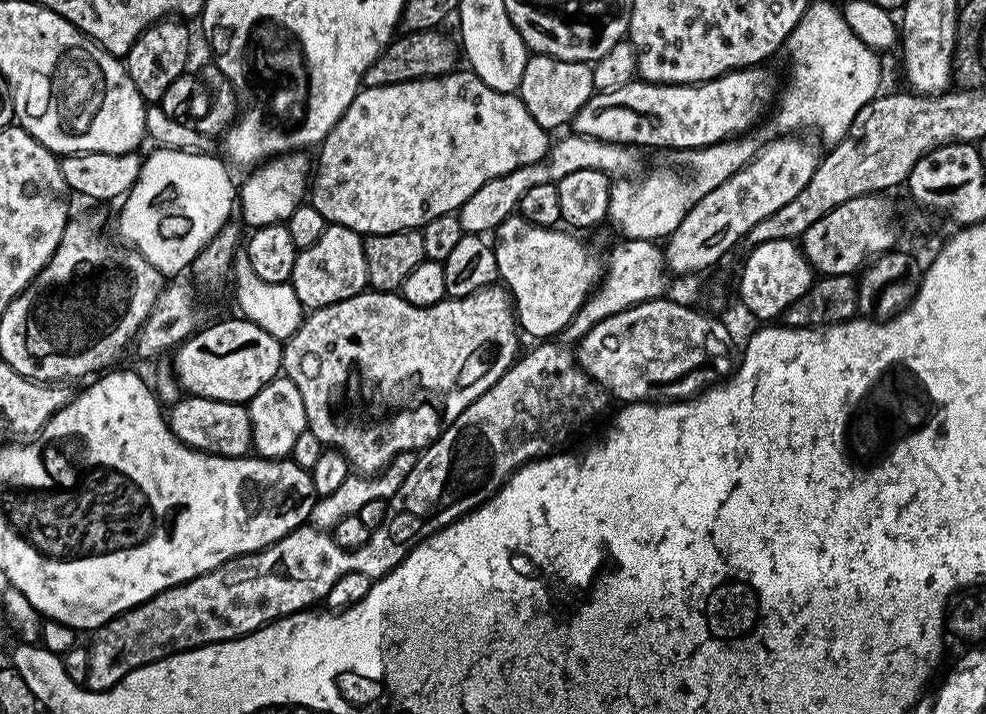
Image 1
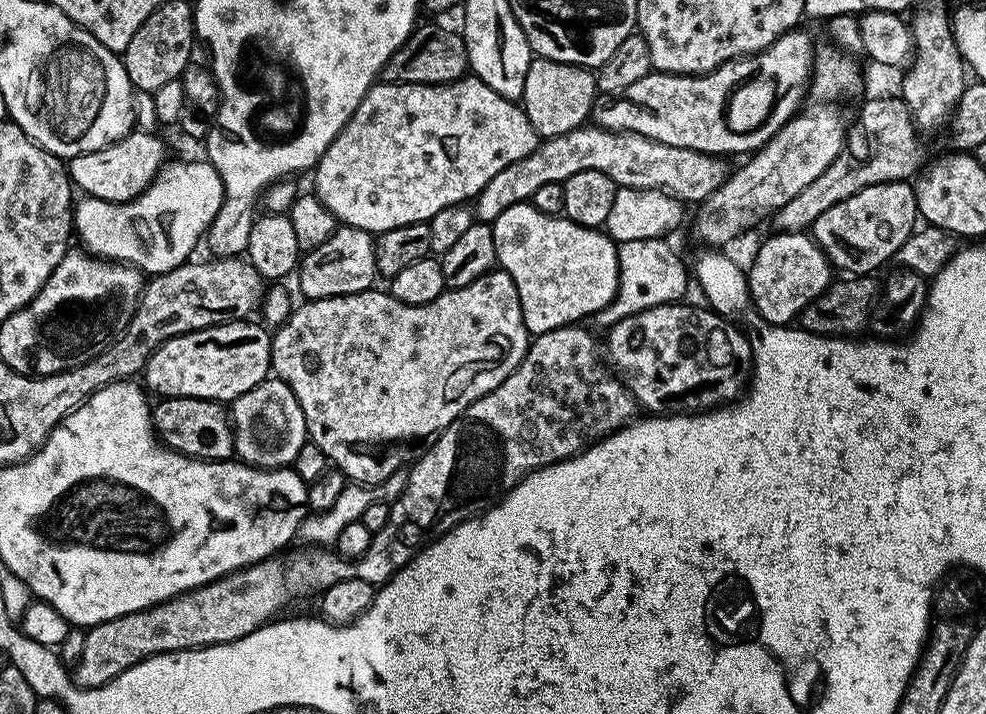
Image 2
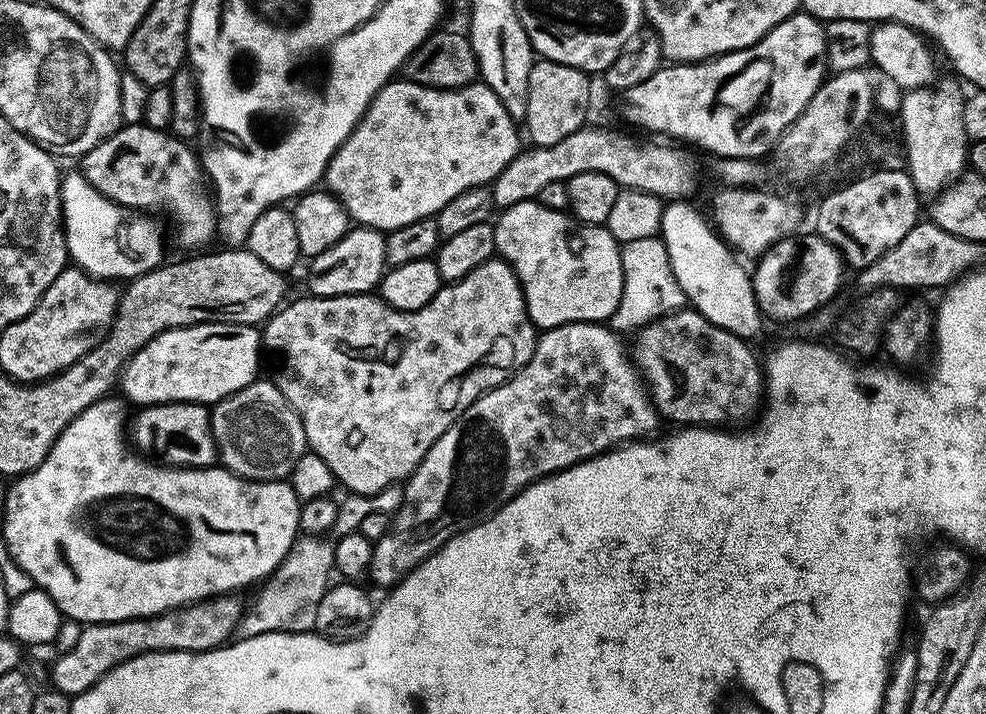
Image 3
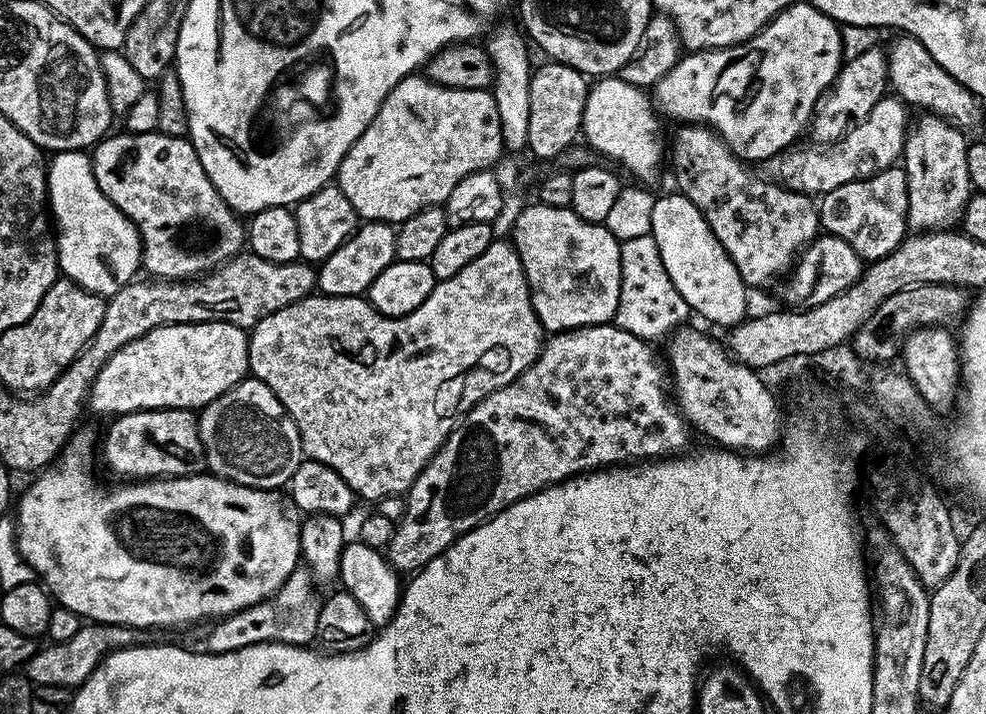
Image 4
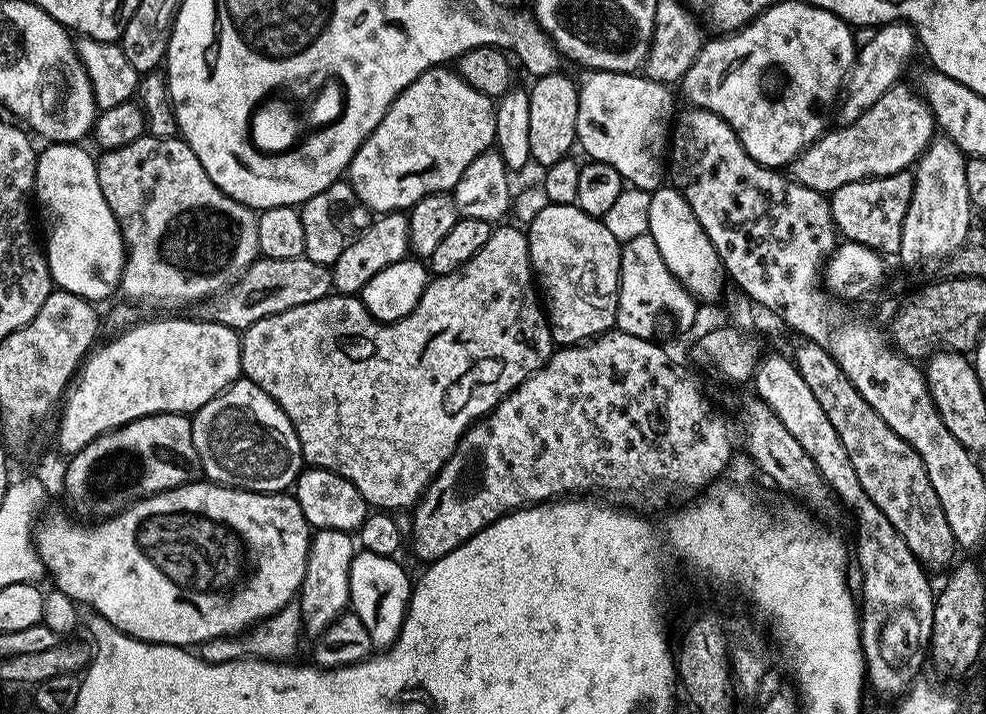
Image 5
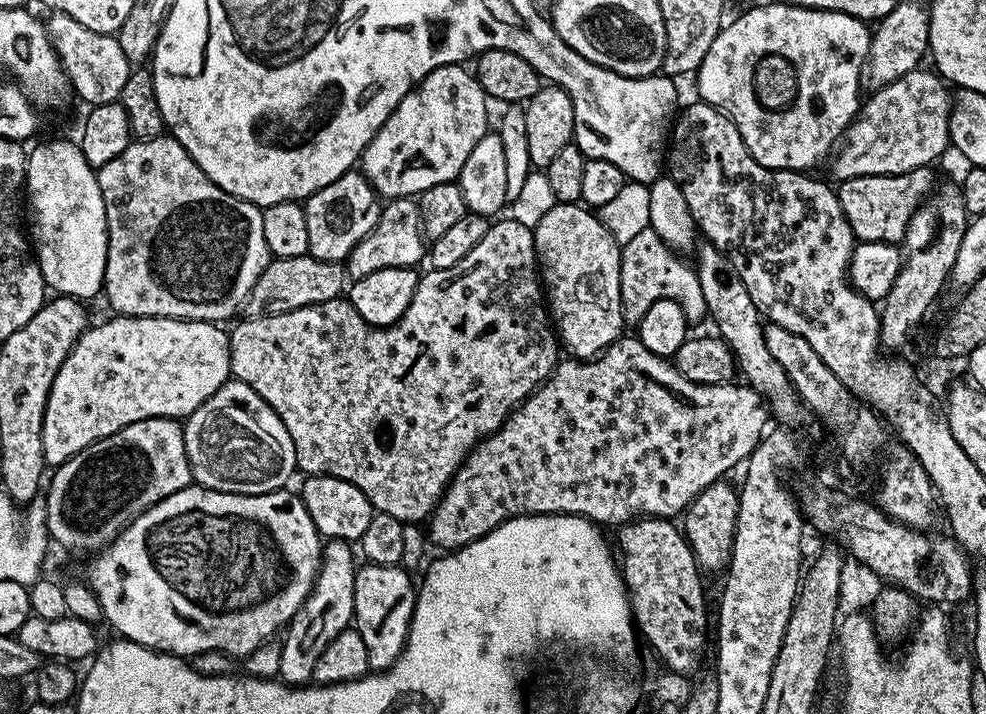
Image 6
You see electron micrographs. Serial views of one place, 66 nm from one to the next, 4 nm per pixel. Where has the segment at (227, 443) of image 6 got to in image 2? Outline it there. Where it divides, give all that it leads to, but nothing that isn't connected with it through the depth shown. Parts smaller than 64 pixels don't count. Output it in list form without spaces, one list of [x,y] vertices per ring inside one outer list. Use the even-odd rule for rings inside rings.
[[[275,378],[263,380],[254,390],[246,390],[237,400],[231,401],[230,419],[234,438],[235,459],[252,468],[286,468],[298,458],[298,450],[308,440],[306,418],[294,390],[286,382]]]

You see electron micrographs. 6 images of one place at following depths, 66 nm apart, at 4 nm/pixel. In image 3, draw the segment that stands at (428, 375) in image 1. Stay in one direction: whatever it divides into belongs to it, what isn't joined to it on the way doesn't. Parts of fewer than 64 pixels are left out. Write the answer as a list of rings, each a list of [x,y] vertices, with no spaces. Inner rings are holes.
[[[499,258],[482,262],[482,266],[470,270],[470,274],[466,274],[466,278],[445,283],[438,290],[438,294],[434,294],[430,303],[413,312],[403,312],[397,308],[392,308],[376,294],[358,296],[314,296],[308,294],[305,297],[305,300],[296,300],[293,304],[291,302],[285,303],[283,307],[273,312],[263,325],[262,348],[266,353],[267,363],[268,360],[272,363],[270,379],[273,384],[278,386],[278,390],[282,390],[286,402],[290,402],[290,406],[298,414],[298,418],[302,422],[305,445],[314,454],[322,458],[323,462],[326,462],[335,479],[340,484],[344,483],[348,487],[349,493],[357,496],[373,496],[382,490],[386,490],[392,484],[407,481],[413,470],[424,461],[424,456],[430,450],[430,446],[434,446],[434,442],[438,438],[442,438],[442,434],[446,434],[448,427],[482,393],[489,392],[491,388],[496,388],[502,382],[506,382],[527,362],[534,350],[538,335],[536,325],[528,316],[522,286],[518,282],[514,270],[507,262]],[[392,336],[396,336],[396,396],[392,396],[392,368],[388,365],[392,360]],[[391,420],[396,420],[396,444],[392,444],[390,437],[379,436],[376,433],[380,424],[388,424]]]

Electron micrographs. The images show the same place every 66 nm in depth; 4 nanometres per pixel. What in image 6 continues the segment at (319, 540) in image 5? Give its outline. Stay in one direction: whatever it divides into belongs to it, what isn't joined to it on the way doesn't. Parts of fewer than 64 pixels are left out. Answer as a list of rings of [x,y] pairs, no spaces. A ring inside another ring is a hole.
[[[329,539],[323,545],[320,568],[316,571],[310,594],[283,633],[284,640],[280,644],[282,662],[278,673],[283,683],[289,686],[307,685],[312,680],[314,666],[318,666],[318,658],[322,658],[322,650],[326,650],[326,646],[330,646],[330,642],[334,642],[334,638],[338,638],[338,634],[342,634],[353,623],[354,582],[358,567],[358,560],[355,559],[357,557],[349,541]]]

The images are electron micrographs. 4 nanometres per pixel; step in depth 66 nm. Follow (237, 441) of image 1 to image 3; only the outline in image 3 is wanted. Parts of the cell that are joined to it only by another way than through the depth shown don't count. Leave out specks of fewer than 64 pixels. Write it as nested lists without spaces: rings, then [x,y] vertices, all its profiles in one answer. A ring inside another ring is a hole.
[[[194,402],[150,404],[139,409],[136,421],[131,421],[130,436],[141,453],[159,457],[163,463],[177,468],[211,468],[217,463],[216,439],[212,433],[212,413],[209,405]]]

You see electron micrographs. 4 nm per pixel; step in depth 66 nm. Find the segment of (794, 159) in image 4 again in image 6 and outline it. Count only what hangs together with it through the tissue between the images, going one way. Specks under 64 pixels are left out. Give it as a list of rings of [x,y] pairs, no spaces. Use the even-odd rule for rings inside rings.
[[[924,71],[902,74],[902,78],[875,89],[869,95],[872,97],[861,103],[856,119],[831,157],[833,181],[893,176],[915,168],[926,168],[935,165],[935,160],[944,151],[949,151],[950,88],[935,71]]]

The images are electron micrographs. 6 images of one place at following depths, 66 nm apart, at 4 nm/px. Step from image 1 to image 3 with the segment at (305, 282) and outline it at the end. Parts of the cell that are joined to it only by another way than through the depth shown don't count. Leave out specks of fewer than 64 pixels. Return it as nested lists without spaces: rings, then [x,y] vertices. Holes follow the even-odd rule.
[[[353,227],[330,250],[311,257],[308,289],[314,296],[358,296],[368,294],[379,285],[386,271],[385,233],[378,228]]]

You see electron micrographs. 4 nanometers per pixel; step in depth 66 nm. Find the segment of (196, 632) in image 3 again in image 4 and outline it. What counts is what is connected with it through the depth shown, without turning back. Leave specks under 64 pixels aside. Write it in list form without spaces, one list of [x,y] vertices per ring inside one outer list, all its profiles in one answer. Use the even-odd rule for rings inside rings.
[[[95,622],[81,623],[80,629],[72,638],[56,643],[45,643],[37,647],[27,662],[26,676],[33,685],[66,686],[77,689],[86,683],[90,674],[111,654],[120,648],[134,648],[137,644],[149,643],[150,636],[145,629],[131,628],[125,624],[98,624]]]

